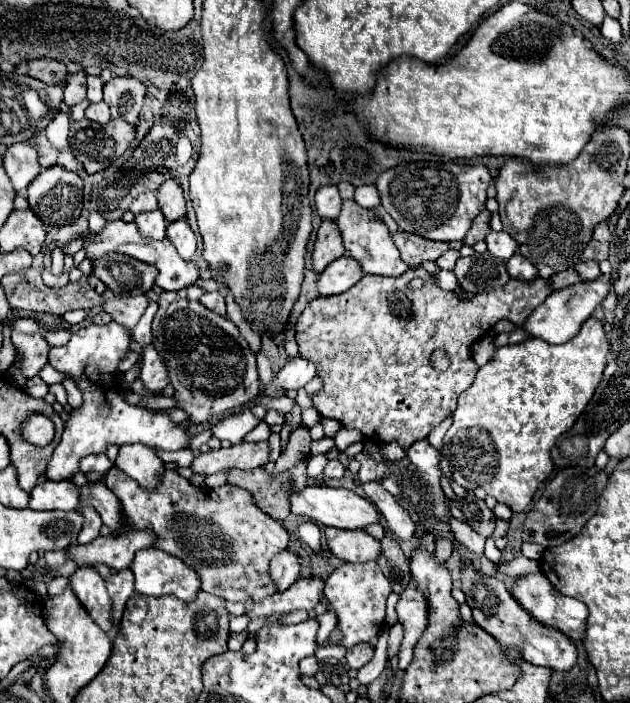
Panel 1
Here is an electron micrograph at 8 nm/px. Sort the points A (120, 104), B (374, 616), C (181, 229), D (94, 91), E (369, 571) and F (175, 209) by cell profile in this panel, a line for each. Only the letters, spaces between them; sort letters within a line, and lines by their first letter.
A
B E
C
D
F

